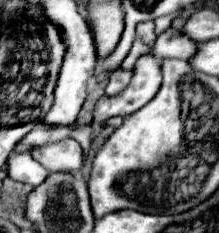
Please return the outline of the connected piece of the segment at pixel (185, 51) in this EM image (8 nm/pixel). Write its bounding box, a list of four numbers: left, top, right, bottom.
[153,28,199,60]

